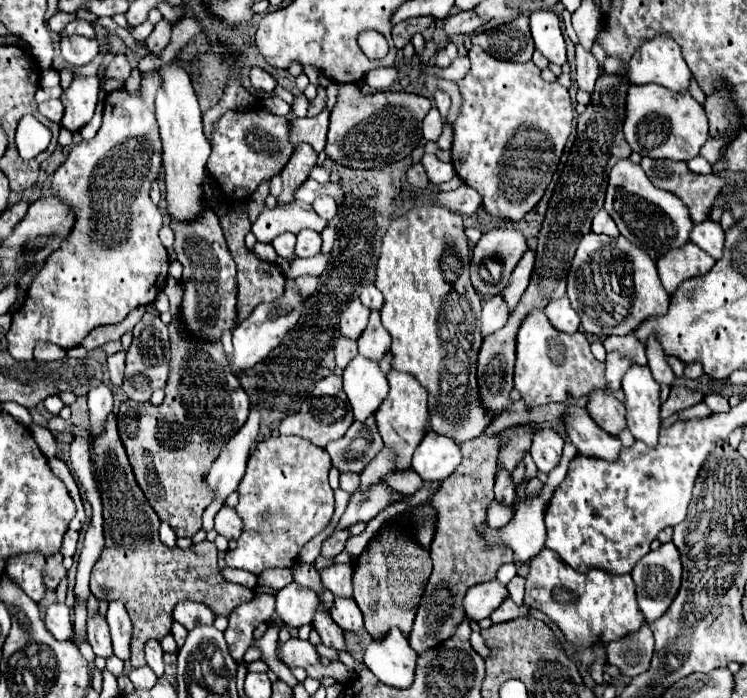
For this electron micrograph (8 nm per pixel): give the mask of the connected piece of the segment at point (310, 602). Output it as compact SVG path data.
M290 582L276 594L276 614L290 628L312 624L318 610L318 596L314 590Z

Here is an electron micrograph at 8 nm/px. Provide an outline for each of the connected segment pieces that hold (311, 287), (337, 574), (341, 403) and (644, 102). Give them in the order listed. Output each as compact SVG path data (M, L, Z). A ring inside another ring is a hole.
M304 274L304 276L300 276L300 278L296 280L296 284L298 284L298 288L300 288L300 294L302 294L304 298L308 298L308 296L316 290L316 286L318 286L318 278L316 278L316 276L308 276L308 274Z
M332 564L320 572L322 584L334 596L352 596L352 566L350 564Z
M330 374L314 386L310 396L304 400L300 412L286 416L280 422L278 430L282 436L302 436L302 438L310 440L312 444L324 448L328 442L342 438L346 434L348 426L352 426L352 406L348 406L348 398L344 398L342 376ZM334 408L336 408L336 412L334 412Z
M632 84L626 96L626 118L622 132L632 152L648 158L670 158L670 160L692 160L698 156L708 134L708 118L704 108L690 94L672 94L672 90L658 84Z

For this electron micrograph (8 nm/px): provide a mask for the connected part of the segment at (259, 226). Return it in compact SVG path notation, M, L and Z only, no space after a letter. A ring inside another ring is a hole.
M292 202L292 206L276 206L276 208L264 208L258 216L258 220L251 226L251 232L258 242L272 242L276 236L284 232L298 234L304 228L322 232L326 228L326 220L320 218L314 208L306 202Z

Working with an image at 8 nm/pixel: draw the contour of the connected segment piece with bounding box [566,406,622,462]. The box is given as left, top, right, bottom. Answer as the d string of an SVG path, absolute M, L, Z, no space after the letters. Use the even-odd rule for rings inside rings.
M568 406L566 412L568 412L566 432L572 444L578 448L578 454L608 460L608 462L618 460L622 450L620 440L612 438L610 434L604 434L604 430L600 430L596 422L592 422L586 408Z

